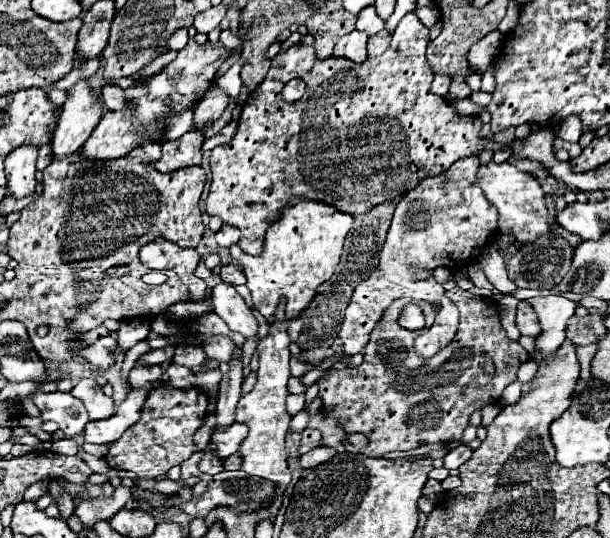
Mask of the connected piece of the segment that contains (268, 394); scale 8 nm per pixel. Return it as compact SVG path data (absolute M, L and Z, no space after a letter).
M275 320L271 324L269 336L259 340L259 370L257 370L257 384L255 388L241 396L237 404L237 422L248 427L247 440L241 446L243 454L243 466L241 470L249 476L273 480L277 484L277 492L285 492L291 470L287 466L287 448L285 448L285 434L289 430L289 412L285 410L285 398L287 398L287 380L289 380L289 336L287 336L287 320Z

